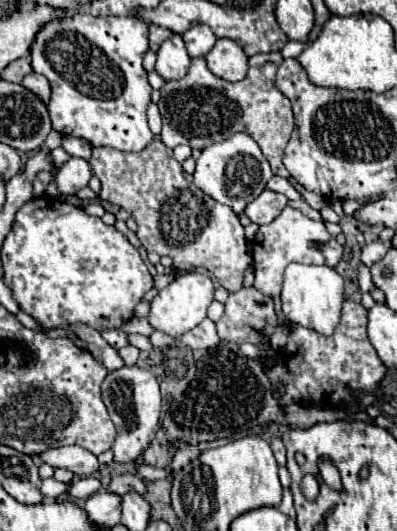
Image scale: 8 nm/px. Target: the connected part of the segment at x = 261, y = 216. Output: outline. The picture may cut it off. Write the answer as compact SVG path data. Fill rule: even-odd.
M263 190L251 204L245 208L245 216L255 224L269 224L281 210L287 206L287 198L273 190Z

